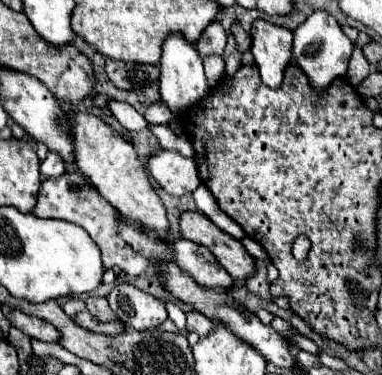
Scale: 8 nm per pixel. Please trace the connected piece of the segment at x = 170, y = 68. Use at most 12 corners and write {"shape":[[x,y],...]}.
{"shape":[[180,33],[160,59],[162,101],[178,113],[208,93],[202,57]]}

